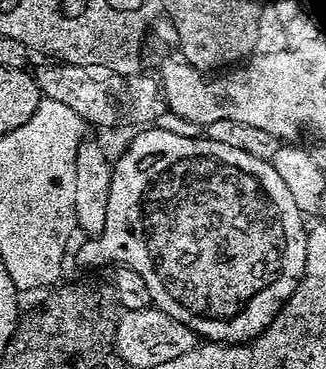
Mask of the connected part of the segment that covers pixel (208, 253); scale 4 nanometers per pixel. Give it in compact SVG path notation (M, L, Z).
M144 128L139 131L140 134L124 151L120 154L120 159L115 159L112 167L112 179L110 180L110 200L106 200L106 224L102 228L102 232L95 236L89 237L88 242L79 243L78 253L82 255L84 262L102 262L109 261L112 264L129 266L134 272L138 272L138 276L142 276L142 280L146 280L146 288L150 288L150 296L152 297L152 306L157 310L166 312L175 322L186 324L186 328L190 328L201 339L210 342L223 342L225 344L247 344L253 338L257 338L259 334L269 326L275 319L276 314L283 308L288 297L294 292L294 288L298 288L298 284L304 275L306 268L306 240L308 239L308 230L304 226L305 215L298 208L298 204L294 200L294 196L290 196L290 188L286 188L286 184L282 180L282 176L278 176L278 172L273 168L271 161L263 162L258 155L251 155L250 152L244 152L239 148L232 148L227 144L216 143L207 136L200 138L191 138L188 134L175 134L172 130L156 130L160 128Z

